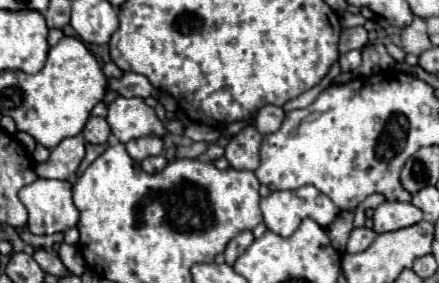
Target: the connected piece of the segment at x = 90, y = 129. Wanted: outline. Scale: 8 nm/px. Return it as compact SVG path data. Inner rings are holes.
M90 117L84 127L84 137L88 143L106 143L110 135L110 125L102 117Z

